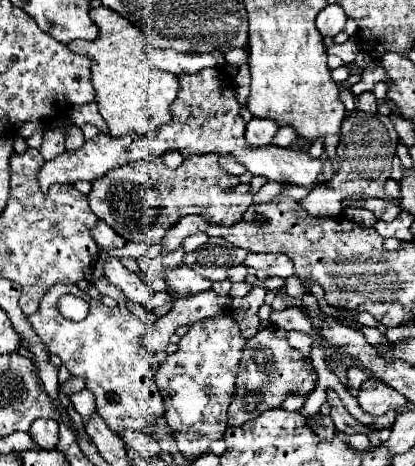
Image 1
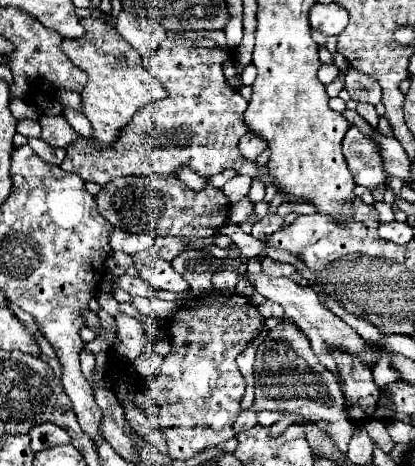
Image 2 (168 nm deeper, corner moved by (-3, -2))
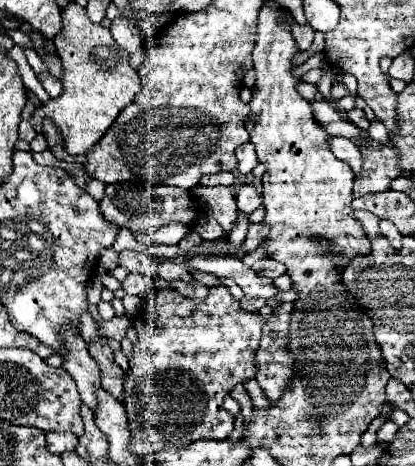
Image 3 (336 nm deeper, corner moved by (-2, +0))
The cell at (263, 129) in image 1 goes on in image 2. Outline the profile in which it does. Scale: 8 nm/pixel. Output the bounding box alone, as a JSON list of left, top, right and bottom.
[238,132,266,162]

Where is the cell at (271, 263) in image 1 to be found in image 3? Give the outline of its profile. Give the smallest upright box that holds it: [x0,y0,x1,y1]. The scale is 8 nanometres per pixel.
[253,256,285,278]

